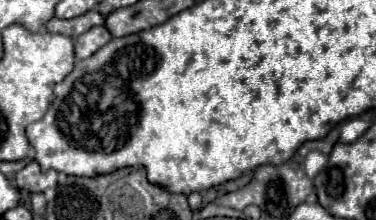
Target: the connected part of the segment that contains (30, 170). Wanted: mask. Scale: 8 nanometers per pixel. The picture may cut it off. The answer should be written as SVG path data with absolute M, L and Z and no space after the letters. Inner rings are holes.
M30 161L22 171L16 173L16 183L20 189L26 189L30 193L46 191L48 187L54 187L58 181L58 173L54 169L42 171L36 161Z

